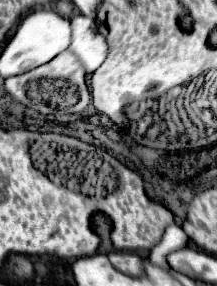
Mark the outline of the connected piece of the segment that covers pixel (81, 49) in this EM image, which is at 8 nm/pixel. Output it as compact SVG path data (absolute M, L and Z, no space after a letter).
M73 16L71 20L73 28L73 40L69 50L83 62L85 70L93 74L107 58L107 42L99 34L95 20L85 16Z

